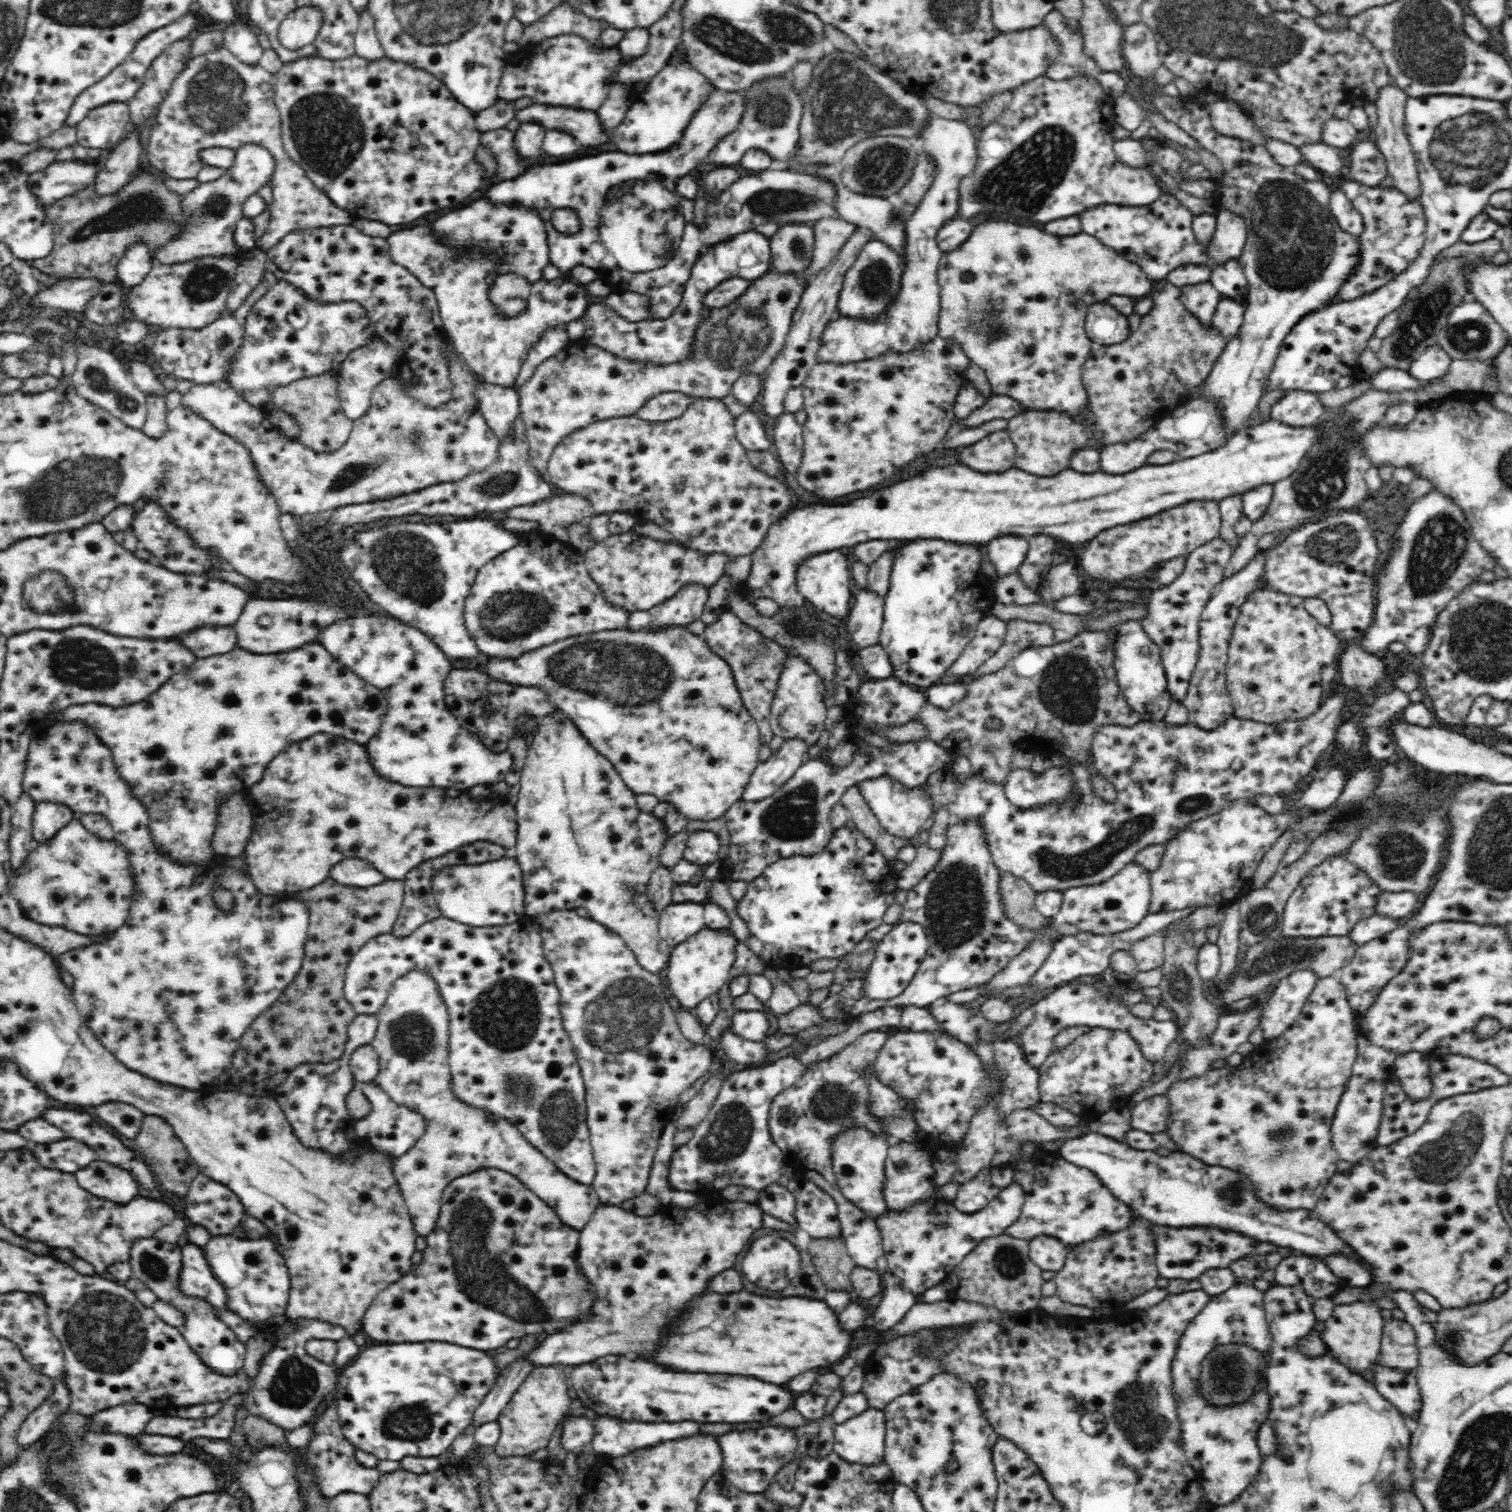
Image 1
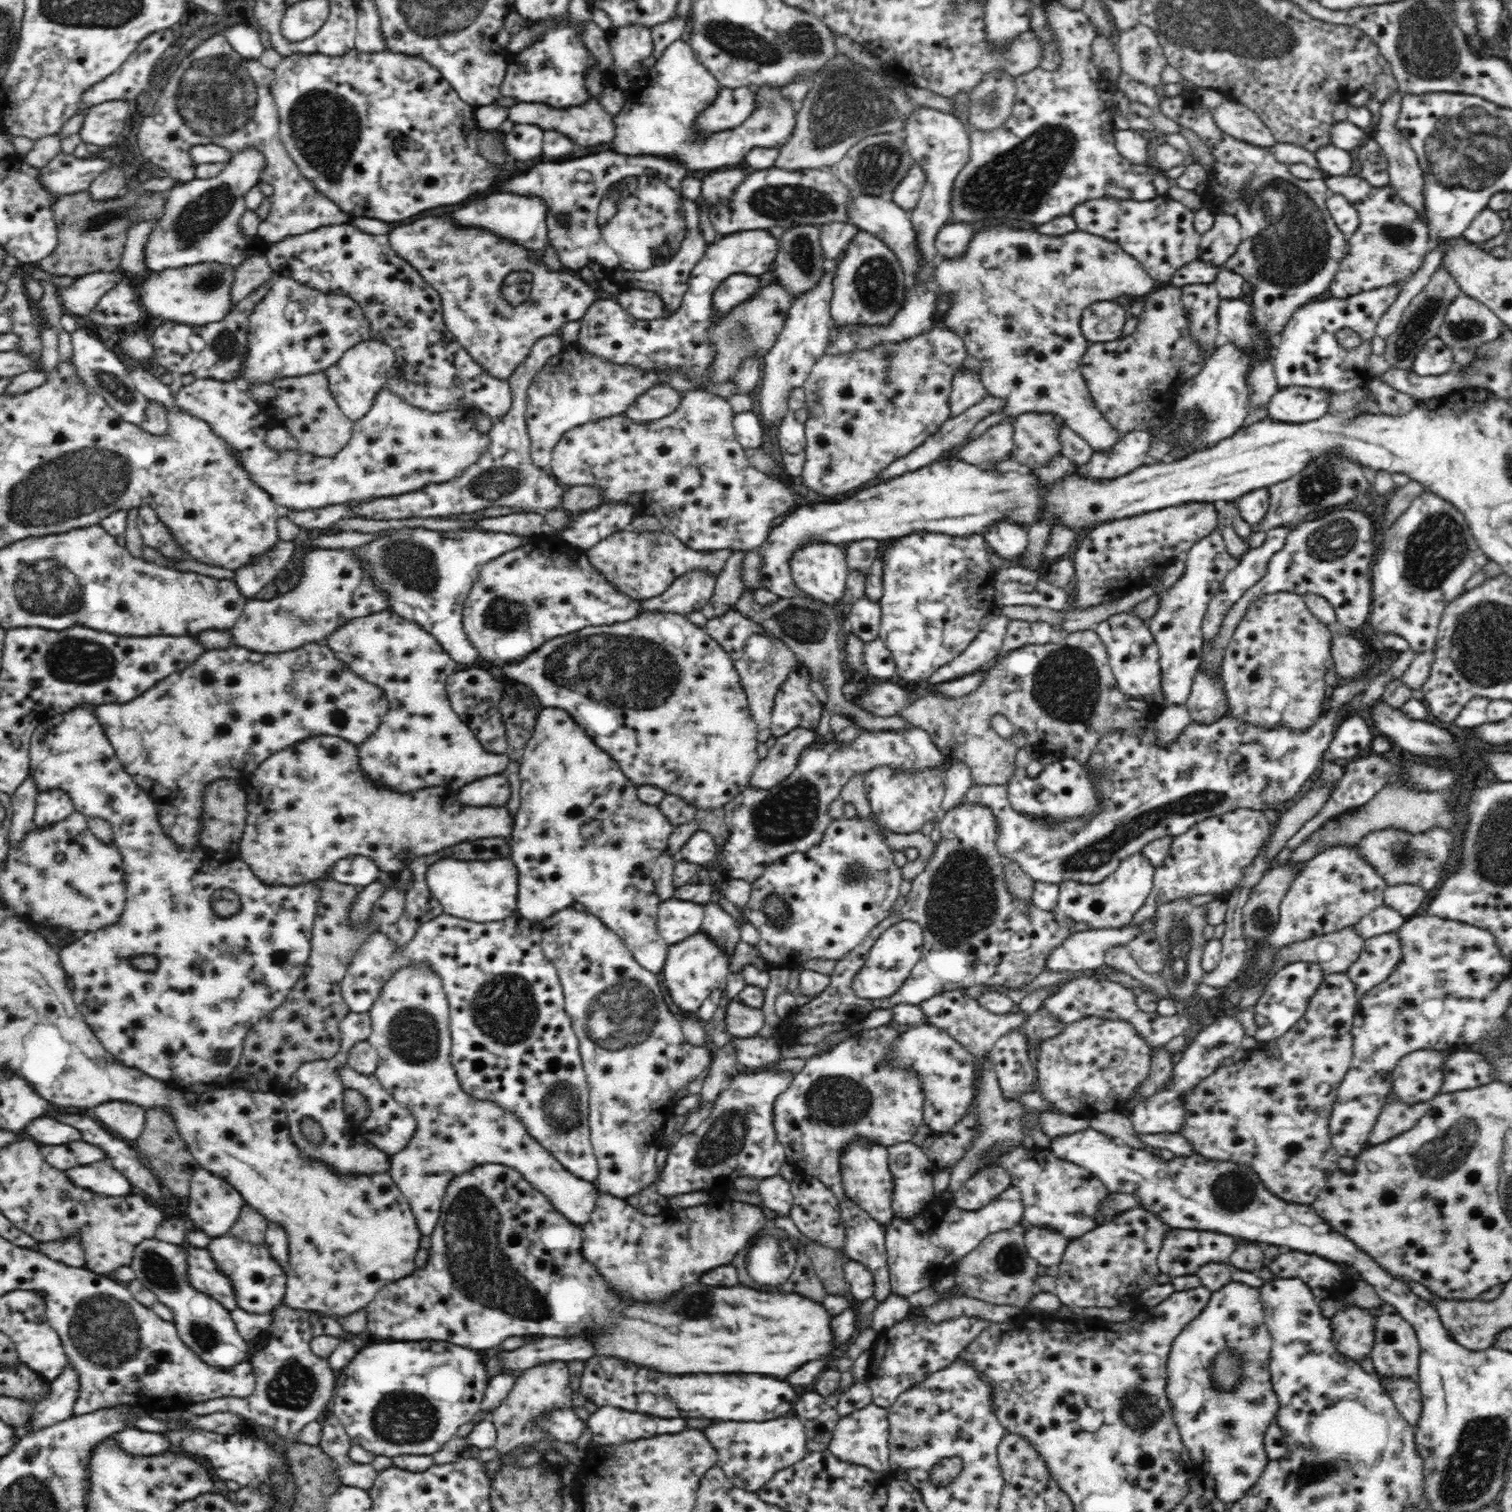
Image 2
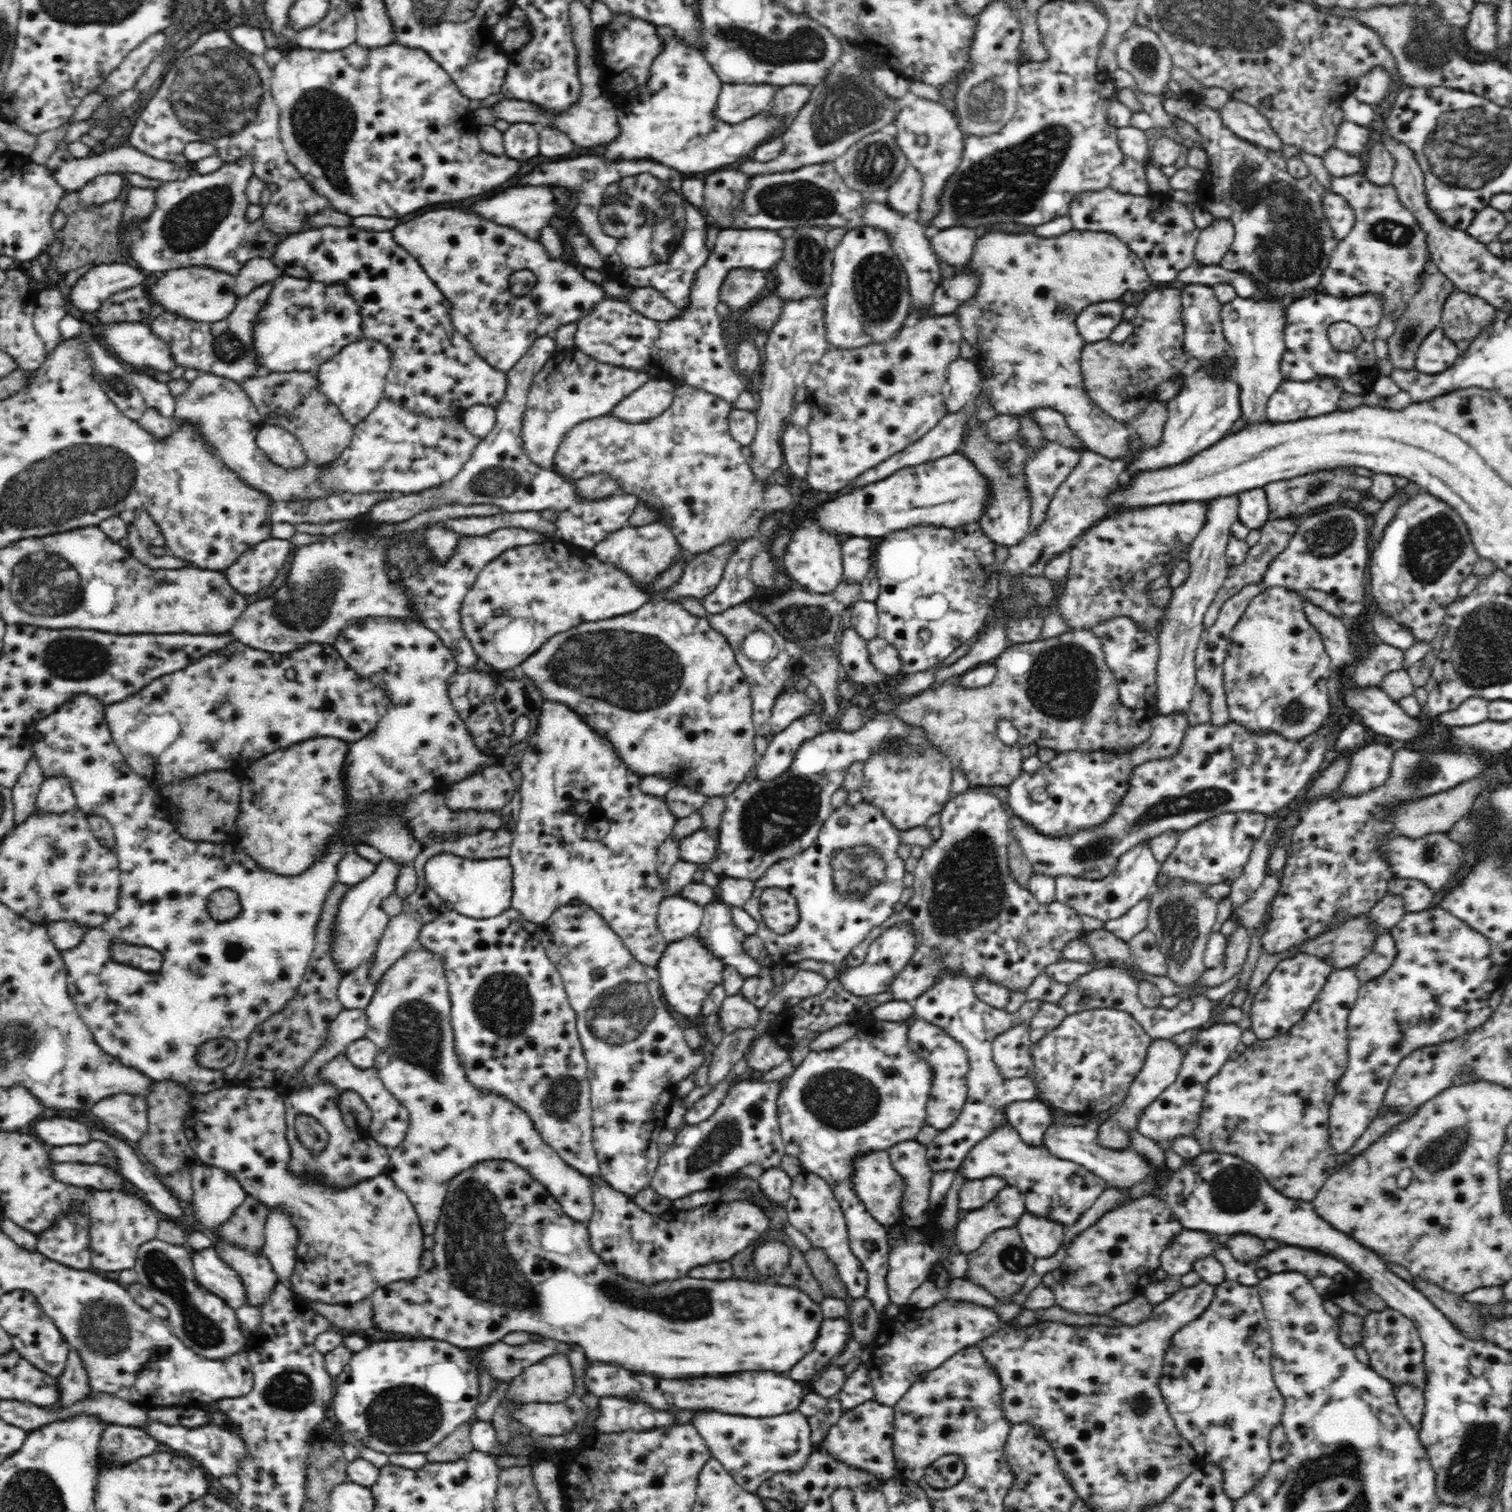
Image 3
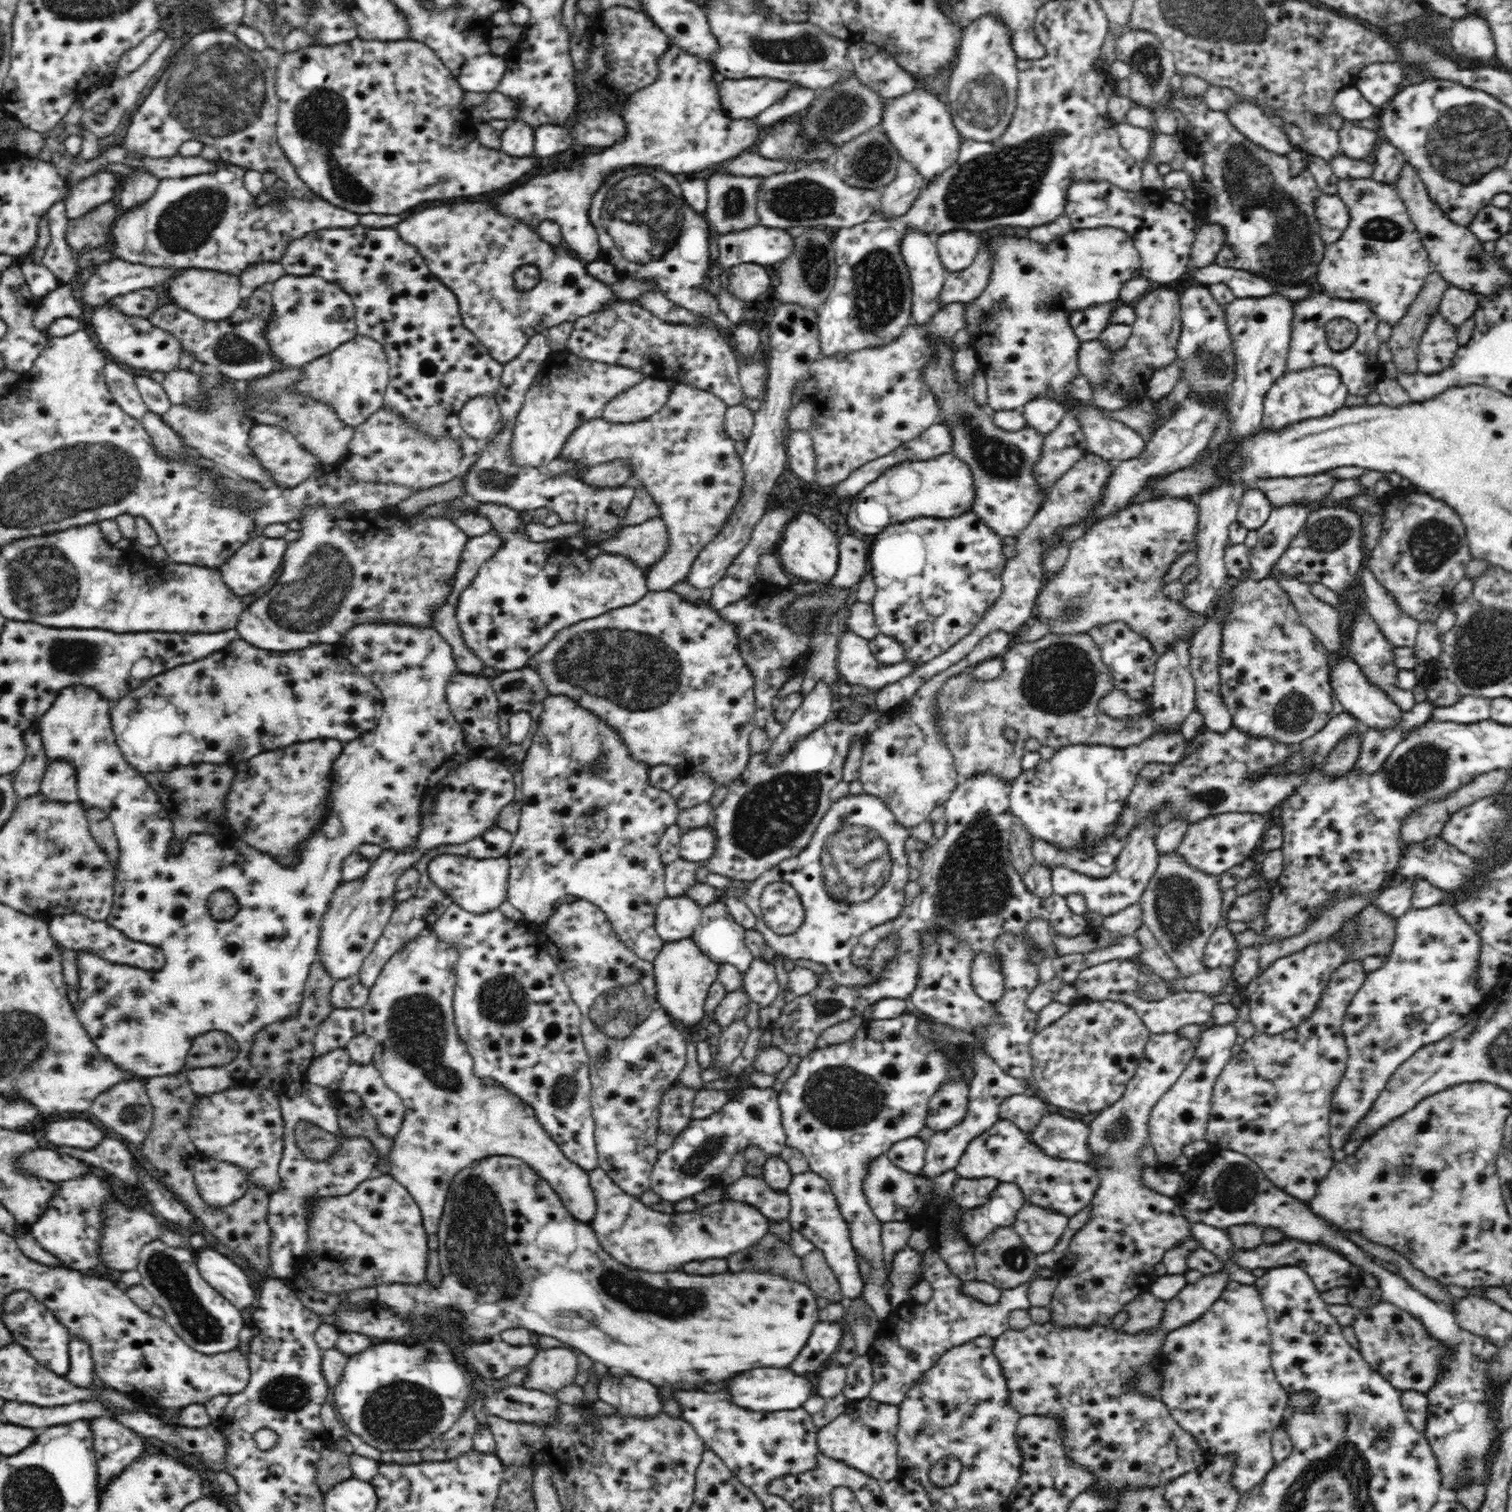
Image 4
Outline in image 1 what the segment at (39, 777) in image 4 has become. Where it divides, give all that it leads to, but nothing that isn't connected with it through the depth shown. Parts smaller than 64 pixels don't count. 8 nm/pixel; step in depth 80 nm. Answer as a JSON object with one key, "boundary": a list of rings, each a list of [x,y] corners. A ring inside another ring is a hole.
{"boundary":[[[24,792],[12,806],[9,849],[13,871],[22,870],[30,850],[34,850],[34,846],[36,846],[32,839],[32,814],[34,814],[35,806],[36,803]]]}

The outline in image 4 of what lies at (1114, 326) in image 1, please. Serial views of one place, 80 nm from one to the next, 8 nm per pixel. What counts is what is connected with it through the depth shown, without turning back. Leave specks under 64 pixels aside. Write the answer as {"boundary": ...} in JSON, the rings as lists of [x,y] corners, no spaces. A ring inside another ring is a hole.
{"boundary":[[[1105,303],[1074,311],[1069,323],[1081,341],[1098,339],[1104,329],[1112,324],[1113,314],[1118,307],[1117,304]]]}

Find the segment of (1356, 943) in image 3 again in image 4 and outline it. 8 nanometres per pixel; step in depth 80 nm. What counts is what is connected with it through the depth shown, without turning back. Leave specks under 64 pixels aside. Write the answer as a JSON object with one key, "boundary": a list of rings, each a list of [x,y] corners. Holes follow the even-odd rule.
{"boundary":[[[1375,904],[1364,907],[1359,915],[1361,922],[1358,930],[1354,930],[1354,936],[1359,940],[1353,946],[1352,960],[1361,960],[1364,957],[1378,954],[1389,954],[1394,938],[1394,928],[1397,920],[1385,916]]]}

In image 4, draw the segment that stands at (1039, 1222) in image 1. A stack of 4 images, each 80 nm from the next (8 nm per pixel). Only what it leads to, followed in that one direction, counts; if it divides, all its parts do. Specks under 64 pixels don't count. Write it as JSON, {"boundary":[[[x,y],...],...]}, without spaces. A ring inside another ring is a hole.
{"boundary":[[[1000,1119],[990,1131],[968,1144],[955,1171],[959,1177],[966,1179],[989,1177],[996,1178],[1000,1183],[1016,1184],[1026,1202],[1068,1218],[1090,1206],[1100,1182],[1092,1165],[1056,1159],[1044,1154],[1037,1145],[1031,1143],[1029,1136],[1006,1119]]]}

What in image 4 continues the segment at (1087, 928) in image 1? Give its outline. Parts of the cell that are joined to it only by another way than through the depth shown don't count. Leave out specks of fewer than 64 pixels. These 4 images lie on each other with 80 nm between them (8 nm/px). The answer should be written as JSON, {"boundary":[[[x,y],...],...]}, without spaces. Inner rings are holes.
{"boundary":[[[1152,823],[1138,825],[1129,834],[1126,846],[1117,858],[1114,872],[1109,877],[1092,880],[1089,876],[1078,874],[1066,867],[1054,867],[1051,870],[1053,892],[1065,899],[1071,894],[1080,894],[1083,897],[1086,911],[1104,917],[1114,916],[1121,910],[1138,904],[1139,898],[1145,893],[1159,863],[1159,854],[1154,845],[1156,833],[1157,828]]]}

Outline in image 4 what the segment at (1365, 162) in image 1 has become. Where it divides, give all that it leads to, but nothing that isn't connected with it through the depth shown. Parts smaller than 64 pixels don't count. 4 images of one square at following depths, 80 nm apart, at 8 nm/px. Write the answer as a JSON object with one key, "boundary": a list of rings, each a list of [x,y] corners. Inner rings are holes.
{"boundary":[[[1381,140],[1374,152],[1371,178],[1378,183],[1396,183],[1405,162],[1402,151],[1388,140]]]}

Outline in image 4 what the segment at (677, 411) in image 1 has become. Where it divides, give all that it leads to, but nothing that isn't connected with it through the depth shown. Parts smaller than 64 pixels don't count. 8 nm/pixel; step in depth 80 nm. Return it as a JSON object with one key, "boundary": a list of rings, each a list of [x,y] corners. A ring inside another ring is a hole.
{"boundary":[[[645,377],[642,382],[607,402],[600,416],[616,423],[638,422],[656,414],[667,403],[672,383]]]}

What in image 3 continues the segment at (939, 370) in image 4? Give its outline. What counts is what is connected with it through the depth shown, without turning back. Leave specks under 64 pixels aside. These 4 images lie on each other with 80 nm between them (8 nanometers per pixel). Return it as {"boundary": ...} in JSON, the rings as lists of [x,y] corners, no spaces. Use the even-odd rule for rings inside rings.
{"boundary":[[[976,422],[972,424],[972,430],[976,432],[976,436],[966,436],[964,444],[960,445],[960,452],[964,452],[972,460],[975,468],[986,478],[986,485],[989,485],[990,506],[986,506],[979,522],[990,541],[1009,550],[1030,533],[1031,498],[1023,470],[1032,457],[1033,450],[1025,446],[1022,440],[1016,439],[1002,446],[992,444],[986,440],[986,430]]]}

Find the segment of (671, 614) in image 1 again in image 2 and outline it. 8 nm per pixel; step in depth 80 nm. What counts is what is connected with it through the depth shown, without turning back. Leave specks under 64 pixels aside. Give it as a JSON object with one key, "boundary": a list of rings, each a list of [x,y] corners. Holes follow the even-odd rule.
{"boundary":[[[689,571],[680,578],[677,578],[661,595],[646,599],[641,603],[641,609],[638,610],[638,614],[642,614],[642,612],[663,611],[685,615],[687,618],[688,614],[700,611],[710,600],[714,592],[715,582],[717,581],[716,576],[708,571]]]}

